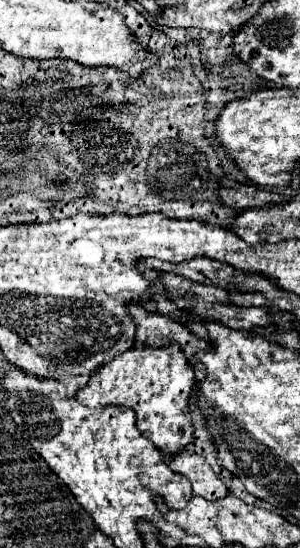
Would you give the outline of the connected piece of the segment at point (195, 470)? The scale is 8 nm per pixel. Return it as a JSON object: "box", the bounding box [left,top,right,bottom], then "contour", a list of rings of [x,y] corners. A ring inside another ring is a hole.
{"box":[169,449,227,501],"contour":[[[183,449],[175,457],[171,457],[169,467],[175,469],[175,473],[187,477],[193,485],[193,493],[199,497],[205,497],[207,501],[217,501],[227,495],[227,487],[213,473],[207,461],[201,455],[191,453],[189,449]]]}

